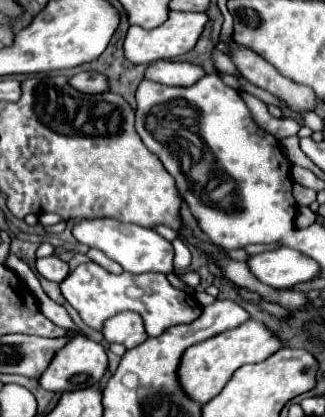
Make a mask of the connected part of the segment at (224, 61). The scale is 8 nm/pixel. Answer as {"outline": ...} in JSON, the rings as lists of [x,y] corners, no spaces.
{"outline":[[[215,51],[215,63],[217,63],[217,67],[223,71],[223,73],[229,73],[229,75],[233,75],[233,77],[241,77],[241,73],[239,73],[239,69],[233,65],[233,61],[227,57],[227,55],[223,55],[221,51]]]}

